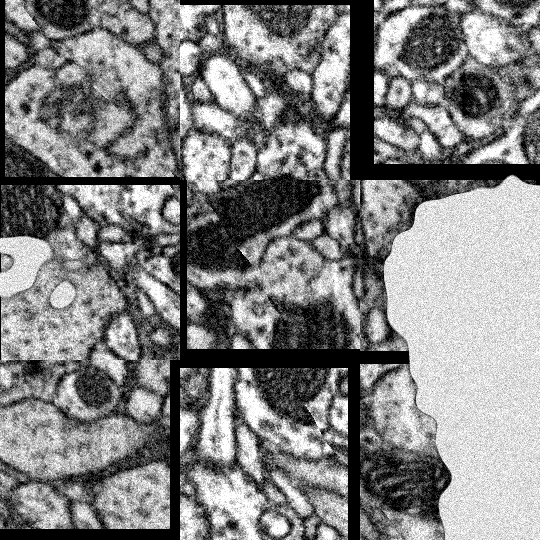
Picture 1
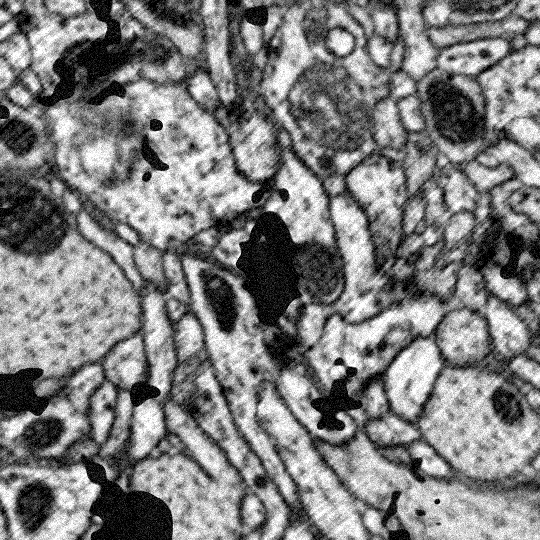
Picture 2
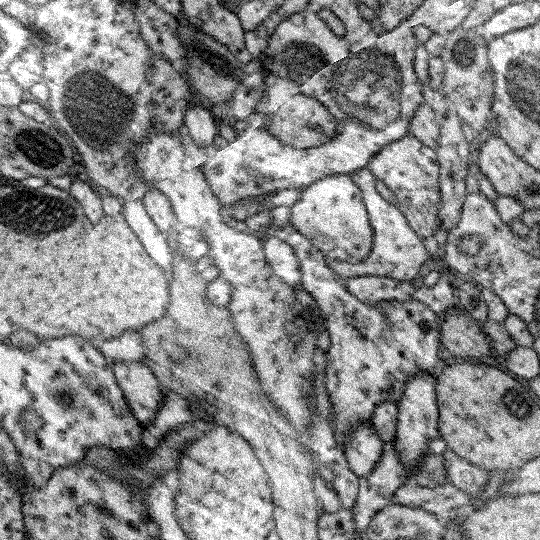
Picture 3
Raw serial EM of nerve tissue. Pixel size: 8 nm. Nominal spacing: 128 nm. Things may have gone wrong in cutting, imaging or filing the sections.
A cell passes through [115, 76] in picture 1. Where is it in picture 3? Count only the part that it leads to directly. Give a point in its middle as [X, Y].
[363, 67]

